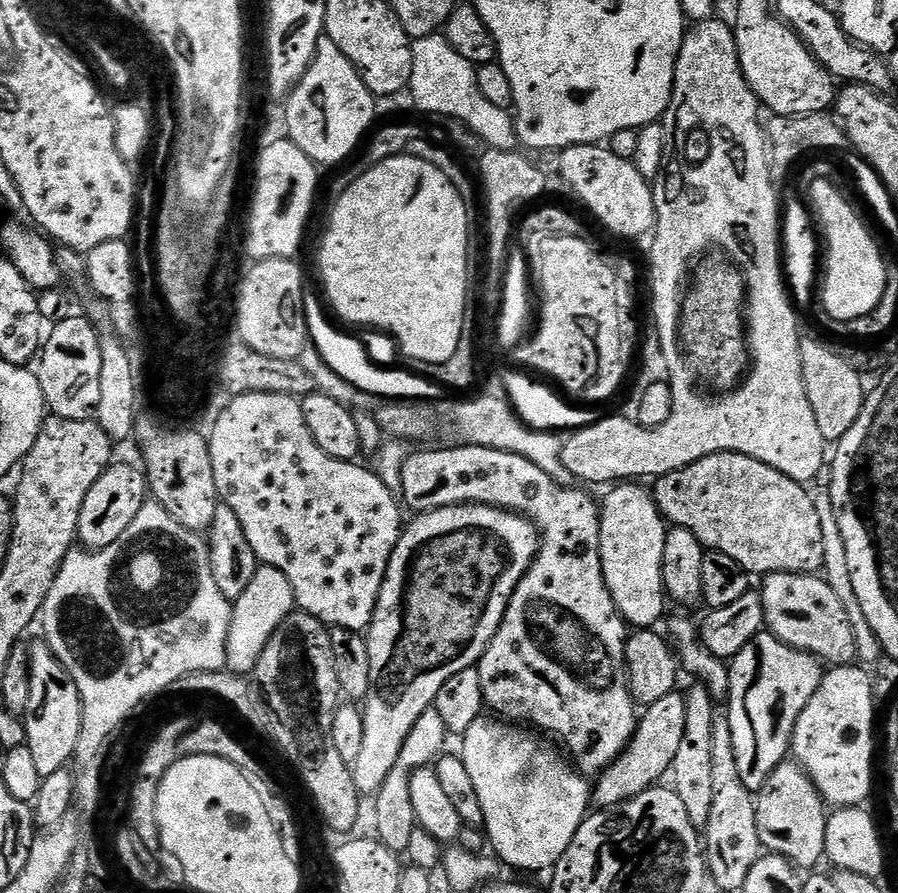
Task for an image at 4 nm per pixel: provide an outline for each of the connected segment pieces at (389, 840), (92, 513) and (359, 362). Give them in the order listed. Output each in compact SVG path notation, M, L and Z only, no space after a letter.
M434 706L425 710L418 718L418 722L411 728L410 734L407 735L406 742L403 743L402 750L399 751L398 762L395 763L394 769L390 770L386 782L376 793L378 824L375 833L380 843L386 845L391 852L407 853L410 836L418 826L413 803L410 802L409 780L412 777L412 772L435 763L443 753L444 749L442 748L446 738L448 738L448 731L442 721L442 716L438 714Z
M116 462L107 467L94 482L81 508L78 540L83 547L95 550L110 546L110 542L114 542L114 538L119 538L126 531L126 526L134 522L138 510L142 510L149 495L145 473L137 468Z
M309 307L306 312L308 318L308 334L311 347L320 353L320 357L346 382L350 382L362 394L368 392L372 396L384 396L380 398L391 398L396 402L428 402L424 400L436 400L442 393L441 385L412 372L399 372L396 368L379 368L374 361L368 357L368 352L352 336L339 332L330 321L324 317L320 308Z

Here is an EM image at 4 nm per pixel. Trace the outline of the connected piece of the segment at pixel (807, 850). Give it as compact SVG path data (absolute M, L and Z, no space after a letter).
M795 762L780 764L774 770L774 774L766 778L760 791L755 793L755 797L758 838L761 845L769 853L785 856L797 869L815 869L812 867L819 860L825 859L828 816L824 800L809 778L806 769Z

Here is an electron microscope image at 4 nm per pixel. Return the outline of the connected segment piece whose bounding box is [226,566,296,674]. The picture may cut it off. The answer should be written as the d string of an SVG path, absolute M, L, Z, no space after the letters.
M267 566L257 567L250 586L246 586L242 596L232 606L232 621L228 631L227 667L236 674L250 674L262 654L266 650L266 642L278 630L278 626L296 608L294 590L290 590L290 582L286 582L286 574L282 570Z

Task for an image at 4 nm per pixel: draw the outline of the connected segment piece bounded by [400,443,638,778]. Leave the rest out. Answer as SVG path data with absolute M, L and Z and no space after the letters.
M465 443L463 447L464 448L436 448L434 450L420 450L418 452L415 452L415 450L409 451L408 456L404 459L403 468L400 471L400 492L402 495L403 503L405 505L407 505L406 503L408 503L409 506L413 508L413 513L416 514L422 512L433 512L433 510L436 508L449 508L450 506L454 506L455 504L485 504L486 506L490 506L491 508L504 508L508 512L517 512L519 516L524 516L526 519L532 521L532 523L535 524L536 530L540 534L540 548L538 549L538 551L536 551L534 562L526 570L526 574L522 578L522 582L518 582L518 586L514 590L514 594L512 595L512 597L510 598L510 602L508 603L506 614L502 618L502 622L498 626L498 630L494 634L494 638L490 642L490 646L487 650L485 650L484 656L482 659L480 659L478 665L480 669L480 681L482 682L482 694L484 695L485 705L487 705L489 709L493 708L493 710L491 709L491 711L495 713L497 717L507 718L509 721L512 722L523 722L525 725L528 726L537 724L538 727L545 728L545 730L548 732L553 732L553 734L556 735L557 738L560 740L572 740L568 744L569 753L567 752L567 755L571 757L571 759L574 761L575 767L579 769L579 771L583 773L585 777L595 777L597 774L603 772L604 769L610 767L614 763L614 761L616 761L616 759L618 759L618 757L623 754L625 746L627 746L627 744L632 741L632 735L636 732L636 725L638 723L638 701L632 694L632 685L628 682L627 650L628 638L630 635L630 625L624 621L624 615L618 610L618 606L614 602L614 598L612 597L612 595L610 594L610 590L606 586L606 578L602 574L602 558L600 557L600 504L598 503L598 500L595 500L595 498L591 496L590 493L583 492L583 490L588 491L585 490L583 487L577 486L575 488L567 488L566 486L562 486L558 482L554 482L554 478L550 478L550 474L546 474L546 470L542 470L538 466L534 466L534 462L530 462L530 458L522 458L522 454L510 454L509 451L500 451L497 448L487 448L486 446L478 446L477 444L470 443Z

